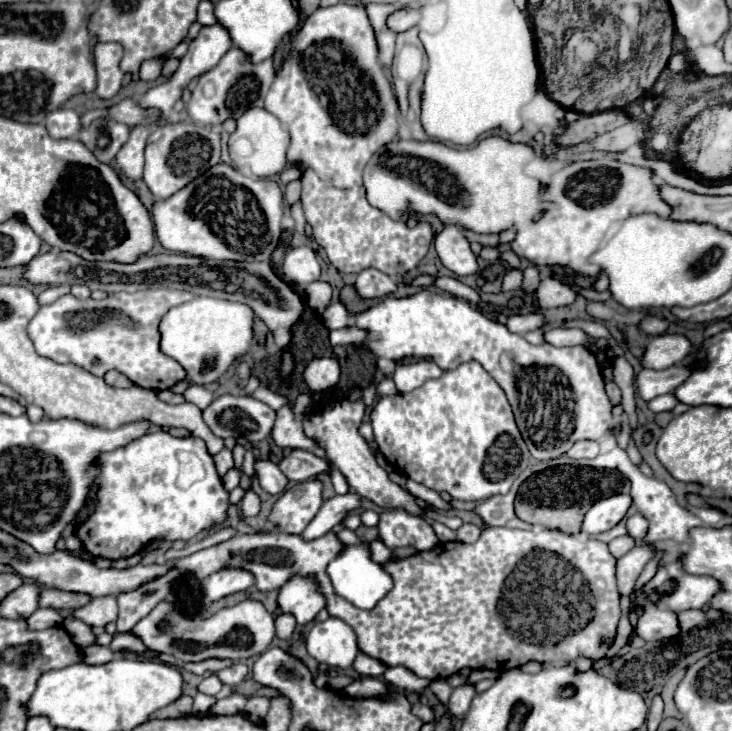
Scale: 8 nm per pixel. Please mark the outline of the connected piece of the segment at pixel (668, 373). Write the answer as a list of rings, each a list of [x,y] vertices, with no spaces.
[[[680,364],[670,366],[666,370],[640,370],[636,376],[636,392],[642,400],[652,400],[660,394],[674,392],[690,374],[690,368]]]

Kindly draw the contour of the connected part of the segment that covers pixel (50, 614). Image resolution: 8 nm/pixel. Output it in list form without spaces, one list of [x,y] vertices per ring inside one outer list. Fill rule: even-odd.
[[[38,608],[26,622],[30,626],[30,630],[44,630],[44,628],[52,628],[52,626],[60,626],[62,624],[62,616],[58,610],[54,608]]]

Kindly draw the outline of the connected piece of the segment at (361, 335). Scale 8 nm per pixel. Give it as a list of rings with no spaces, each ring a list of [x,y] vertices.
[[[340,328],[340,330],[332,330],[328,338],[330,338],[332,346],[336,346],[336,344],[354,346],[366,338],[366,332],[360,328]]]

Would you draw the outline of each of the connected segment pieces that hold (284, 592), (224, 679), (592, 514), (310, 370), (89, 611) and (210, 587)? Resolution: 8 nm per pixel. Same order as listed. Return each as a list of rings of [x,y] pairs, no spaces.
[[[292,576],[280,588],[278,606],[282,608],[282,612],[294,614],[300,626],[308,626],[316,618],[316,614],[326,606],[326,600],[316,584],[316,578]]]
[[[236,662],[236,664],[232,664],[232,666],[228,666],[228,668],[220,670],[220,672],[216,672],[216,676],[220,678],[222,684],[236,686],[236,684],[240,684],[248,676],[248,666],[244,662]]]
[[[614,494],[610,498],[598,500],[584,516],[584,524],[582,530],[586,534],[600,534],[606,532],[610,528],[614,528],[628,512],[628,508],[632,506],[632,498],[630,494]]]
[[[312,358],[302,372],[302,378],[310,392],[324,392],[328,388],[336,388],[340,380],[336,358]]]
[[[102,596],[94,598],[80,610],[72,612],[76,618],[86,622],[88,626],[106,626],[108,622],[116,622],[118,616],[118,602],[114,596]]]
[[[224,568],[202,580],[202,592],[204,592],[204,600],[216,602],[224,596],[248,590],[252,584],[254,584],[254,576],[250,572],[240,568]]]

